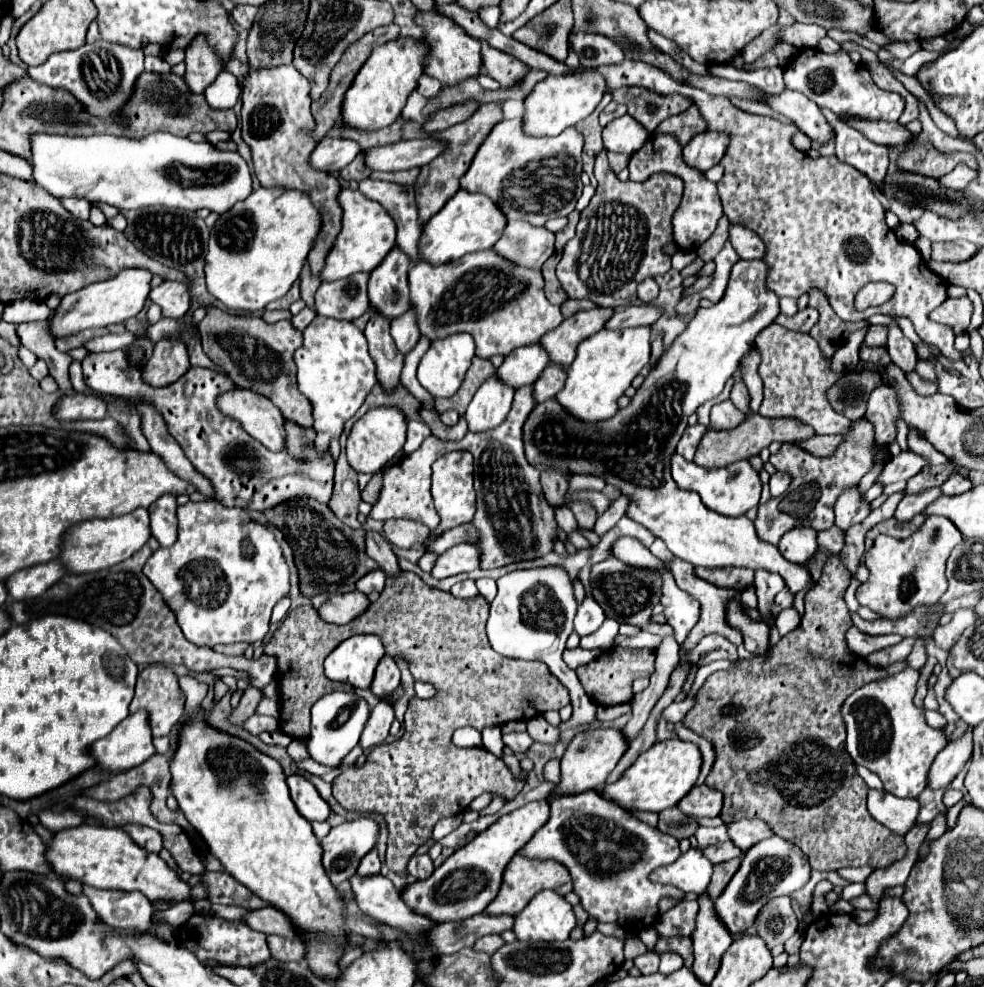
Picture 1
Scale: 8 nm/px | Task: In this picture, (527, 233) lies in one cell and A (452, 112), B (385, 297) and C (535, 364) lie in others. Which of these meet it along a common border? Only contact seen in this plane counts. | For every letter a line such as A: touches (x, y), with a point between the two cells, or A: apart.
A: apart
B: apart
C: apart

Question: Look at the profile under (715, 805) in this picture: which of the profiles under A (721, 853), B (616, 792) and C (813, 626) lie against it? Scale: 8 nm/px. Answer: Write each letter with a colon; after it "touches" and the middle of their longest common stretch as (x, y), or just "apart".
A: apart
B: touches (686, 794)
C: touches (722, 795)

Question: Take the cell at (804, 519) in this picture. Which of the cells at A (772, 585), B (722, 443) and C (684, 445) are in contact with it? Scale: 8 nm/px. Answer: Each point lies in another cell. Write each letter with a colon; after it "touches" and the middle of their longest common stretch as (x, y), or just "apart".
A: apart
B: touches (790, 442)
C: apart

